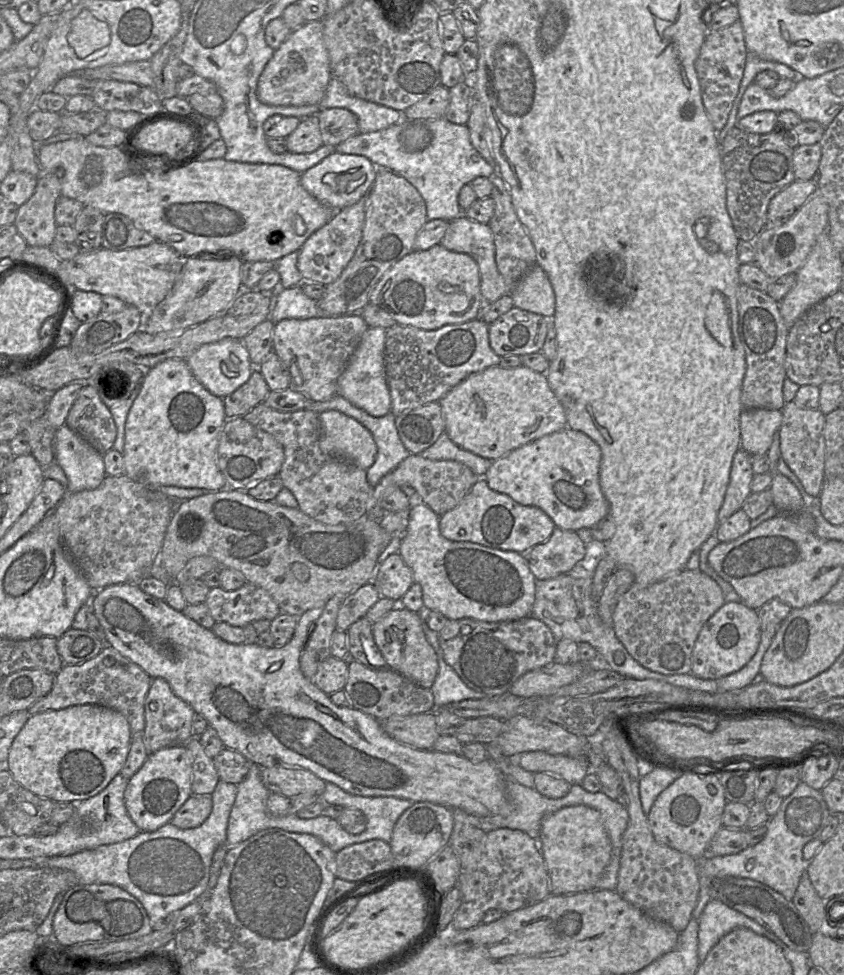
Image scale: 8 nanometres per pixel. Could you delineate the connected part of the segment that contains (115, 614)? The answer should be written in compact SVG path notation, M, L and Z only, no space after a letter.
M119 583L109 585L101 590L94 592L91 599L91 611L98 618L106 638L106 645L116 649L121 655L140 666L152 679L163 678L171 686L173 692L191 706L198 714L201 714L208 724L217 732L219 738L226 748L235 750L242 754L249 762L255 763L262 768L272 767L275 765L285 765L289 768L306 769L325 782L331 782L341 789L351 794L360 796L392 796L397 798L409 799L414 802L428 801L445 805L449 808L460 808L468 814L476 816L493 816L497 814L508 815L510 806L506 797L505 776L492 759L487 759L479 763L474 763L464 757L454 753L443 753L435 750L420 750L405 745L391 736L382 728L381 722L353 707L337 706L334 704L329 695L320 690L313 680L304 676L300 669L300 657L306 645L306 642L313 631L316 622L323 612L324 607L316 607L307 610L298 617L291 640L282 647L262 647L258 644L233 644L226 642L216 636L211 629L205 628L193 619L186 617L182 611L175 610L169 606L165 600L158 599L148 593L145 593L135 583Z

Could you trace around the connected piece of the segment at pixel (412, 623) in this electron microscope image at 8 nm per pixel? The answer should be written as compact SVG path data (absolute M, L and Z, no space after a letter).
M396 606L372 625L374 641L390 669L423 688L431 689L438 673L438 659L423 630L424 614Z

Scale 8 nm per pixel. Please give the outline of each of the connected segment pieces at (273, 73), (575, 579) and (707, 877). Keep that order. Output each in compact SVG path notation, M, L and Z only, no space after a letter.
M321 21L306 22L291 31L286 40L274 50L261 73L256 94L260 102L270 106L318 105L332 78L330 58L323 37Z
M586 559L576 564L569 572L556 578L540 580L536 583L535 600L531 616L542 621L551 630L556 644L560 640L569 639L577 644L589 643L598 653L602 665L621 674L625 678L655 679L690 690L718 693L715 680L699 679L689 674L665 675L651 671L640 665L627 651L615 635L612 625L604 624L597 612L597 600L593 598L591 584L596 563L590 564Z
M710 855L698 860L700 889L706 889L711 900L719 900L728 907L753 919L775 934L791 950L808 953L812 945L813 933L792 901L787 900L779 892L758 881L718 874L718 872L717 867L710 862Z

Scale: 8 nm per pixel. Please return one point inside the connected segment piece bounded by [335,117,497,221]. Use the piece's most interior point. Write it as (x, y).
(438, 172)

